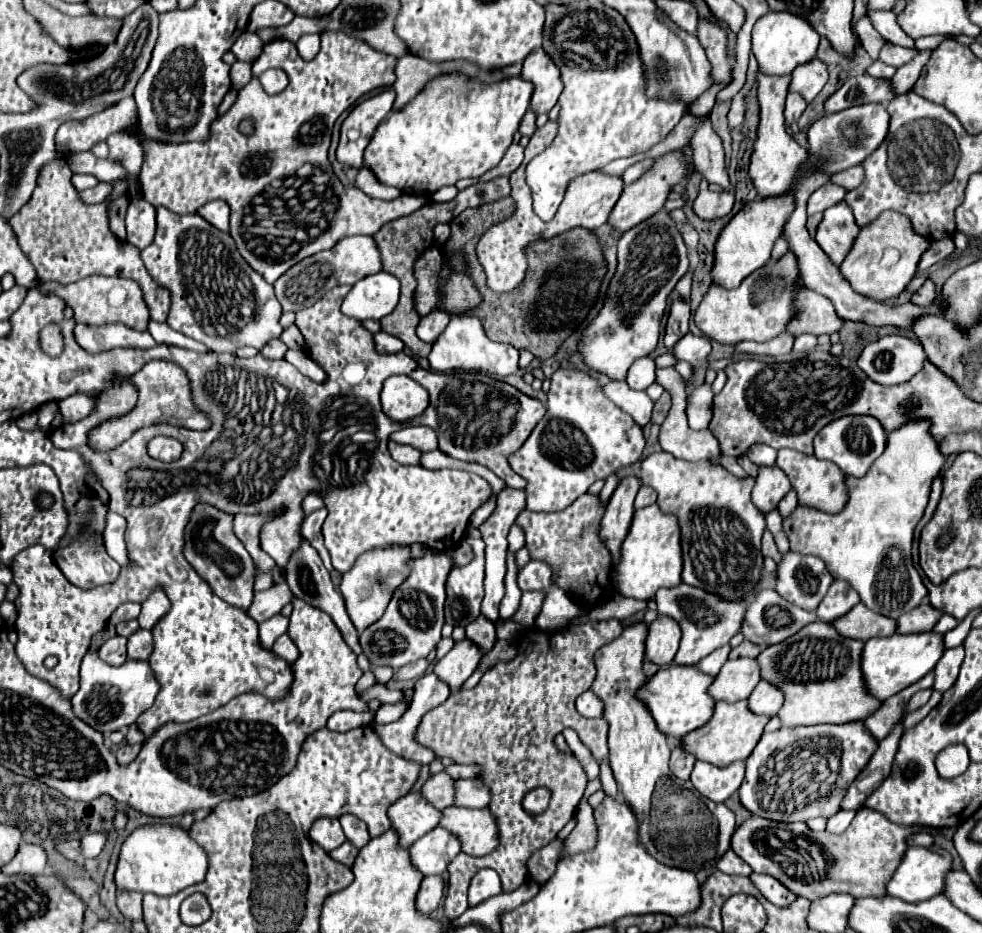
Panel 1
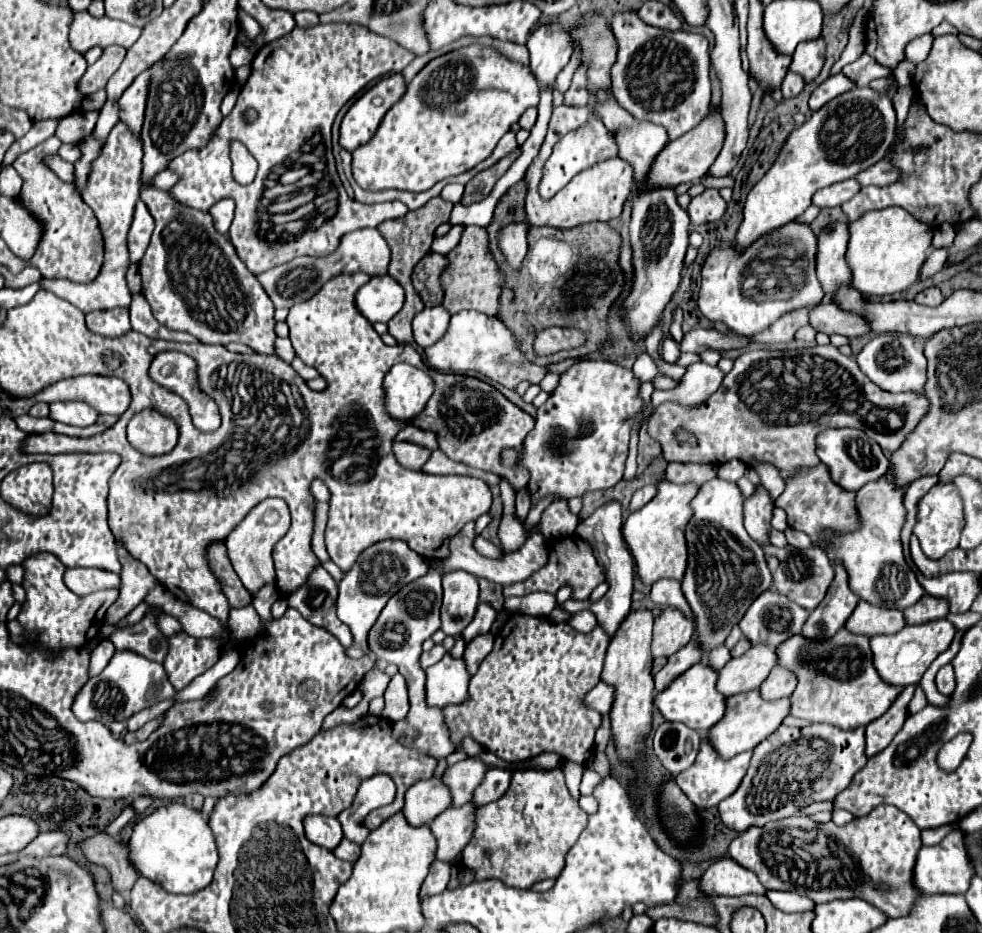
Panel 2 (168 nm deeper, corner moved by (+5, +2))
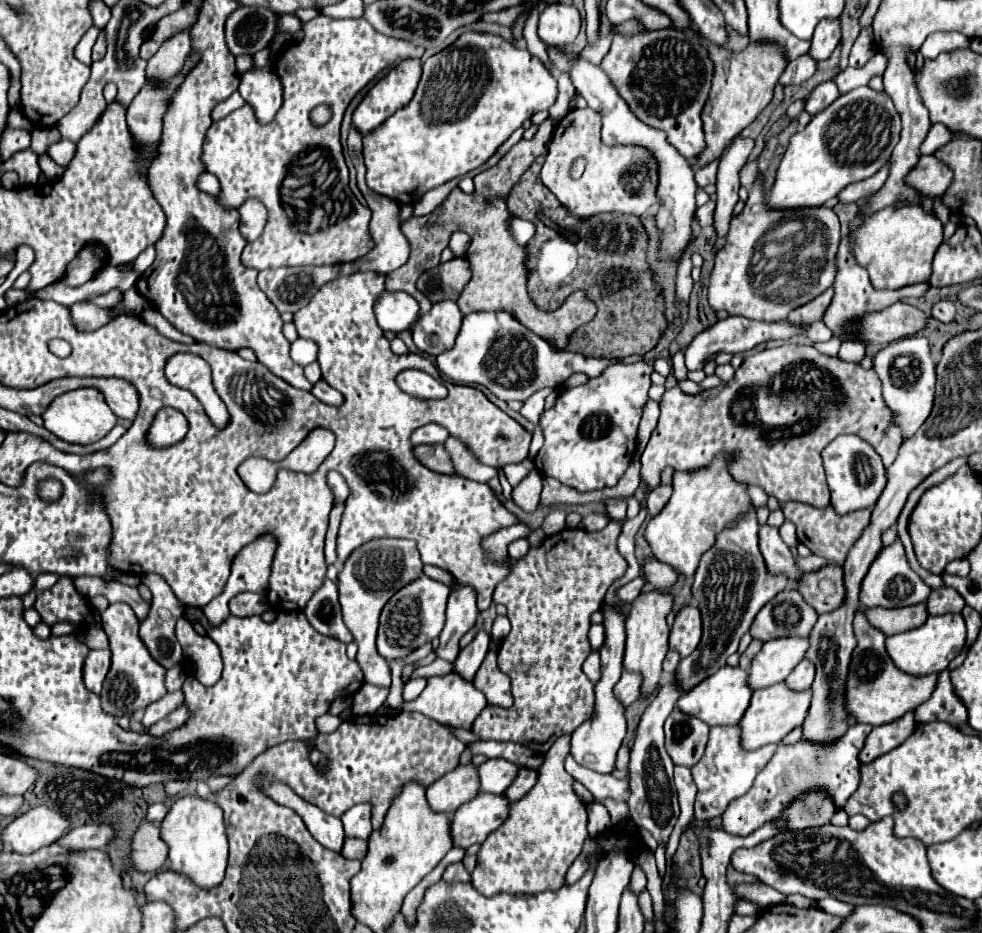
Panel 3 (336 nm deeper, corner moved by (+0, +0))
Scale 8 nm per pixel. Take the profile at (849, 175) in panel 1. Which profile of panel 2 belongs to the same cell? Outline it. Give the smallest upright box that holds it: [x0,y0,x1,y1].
[858,159,902,187]

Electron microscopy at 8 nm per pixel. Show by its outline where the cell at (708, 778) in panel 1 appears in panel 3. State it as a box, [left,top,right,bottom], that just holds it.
[691,727,775,821]

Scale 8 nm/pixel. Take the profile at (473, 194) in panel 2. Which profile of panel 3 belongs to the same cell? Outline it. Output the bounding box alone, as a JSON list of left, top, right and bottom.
[385,117,597,349]

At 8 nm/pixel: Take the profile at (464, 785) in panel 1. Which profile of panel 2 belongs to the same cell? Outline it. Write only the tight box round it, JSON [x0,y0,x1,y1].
[472,769,512,807]

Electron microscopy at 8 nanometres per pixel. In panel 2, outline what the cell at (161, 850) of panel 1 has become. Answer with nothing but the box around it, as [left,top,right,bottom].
[130,803,218,893]

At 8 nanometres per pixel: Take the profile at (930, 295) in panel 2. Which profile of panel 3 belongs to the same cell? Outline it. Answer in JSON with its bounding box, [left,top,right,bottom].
[931,299,955,323]

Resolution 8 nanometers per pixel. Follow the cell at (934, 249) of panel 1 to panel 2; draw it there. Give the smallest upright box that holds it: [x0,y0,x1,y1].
[932,225,956,247]

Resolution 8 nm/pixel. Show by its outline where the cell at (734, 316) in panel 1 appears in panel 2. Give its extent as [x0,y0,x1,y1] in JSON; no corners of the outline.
[698,221,824,337]

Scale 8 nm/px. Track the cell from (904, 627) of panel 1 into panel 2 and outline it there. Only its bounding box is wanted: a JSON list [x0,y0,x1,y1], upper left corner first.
[904,595,950,625]

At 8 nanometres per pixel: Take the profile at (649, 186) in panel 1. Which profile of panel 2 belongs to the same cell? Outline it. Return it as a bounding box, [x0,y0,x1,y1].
[650,105,726,185]

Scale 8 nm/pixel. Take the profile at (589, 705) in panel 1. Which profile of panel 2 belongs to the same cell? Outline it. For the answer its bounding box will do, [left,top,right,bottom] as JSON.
[586,681,614,715]

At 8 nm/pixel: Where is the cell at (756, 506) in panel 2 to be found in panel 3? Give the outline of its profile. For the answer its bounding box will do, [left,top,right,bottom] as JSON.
[759,525,801,581]

